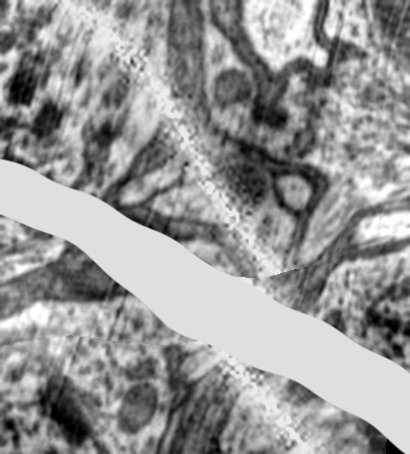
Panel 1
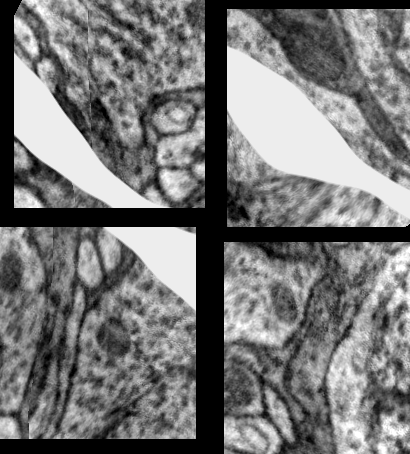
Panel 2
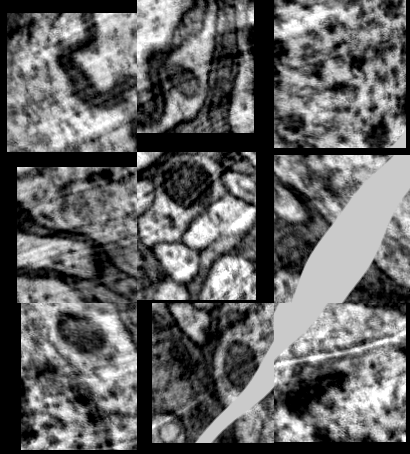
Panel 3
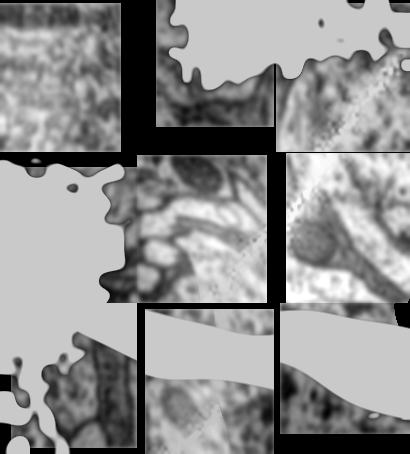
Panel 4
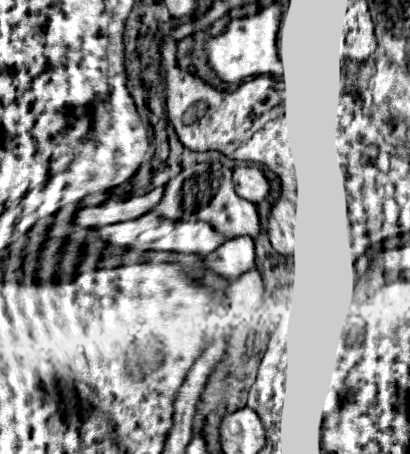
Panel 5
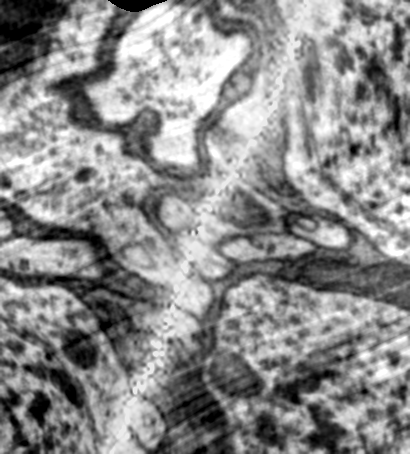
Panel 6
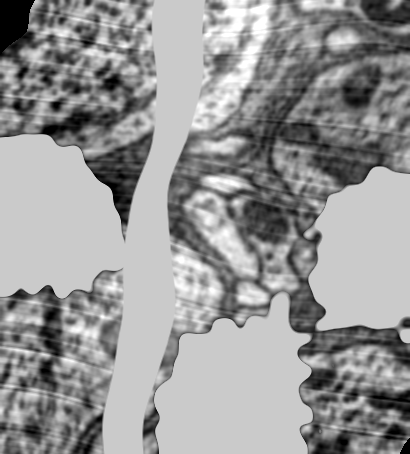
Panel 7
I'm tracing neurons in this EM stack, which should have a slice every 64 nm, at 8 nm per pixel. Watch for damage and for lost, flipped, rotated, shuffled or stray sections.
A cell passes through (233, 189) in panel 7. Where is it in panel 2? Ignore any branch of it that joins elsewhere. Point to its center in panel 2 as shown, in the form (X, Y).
(277, 413)

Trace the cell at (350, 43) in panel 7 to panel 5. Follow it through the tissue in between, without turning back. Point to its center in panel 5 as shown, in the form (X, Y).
(180, 2)

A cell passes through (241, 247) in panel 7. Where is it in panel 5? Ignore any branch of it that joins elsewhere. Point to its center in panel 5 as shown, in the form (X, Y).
(143, 233)

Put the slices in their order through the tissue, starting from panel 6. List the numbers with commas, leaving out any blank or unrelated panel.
6, 3, 1, 5, 4, 2, 7

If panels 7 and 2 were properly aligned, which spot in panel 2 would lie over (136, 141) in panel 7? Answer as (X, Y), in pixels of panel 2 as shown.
(335, 436)

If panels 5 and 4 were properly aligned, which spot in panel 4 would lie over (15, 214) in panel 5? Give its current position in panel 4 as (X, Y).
(365, 218)

